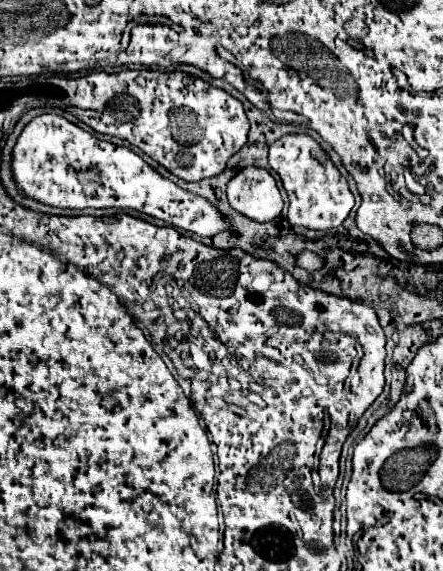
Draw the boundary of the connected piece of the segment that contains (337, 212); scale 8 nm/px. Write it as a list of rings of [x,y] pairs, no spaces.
[[[288,134],[270,146],[270,168],[280,176],[290,198],[288,222],[292,226],[330,230],[338,228],[354,206],[354,196],[328,154],[308,134]]]

